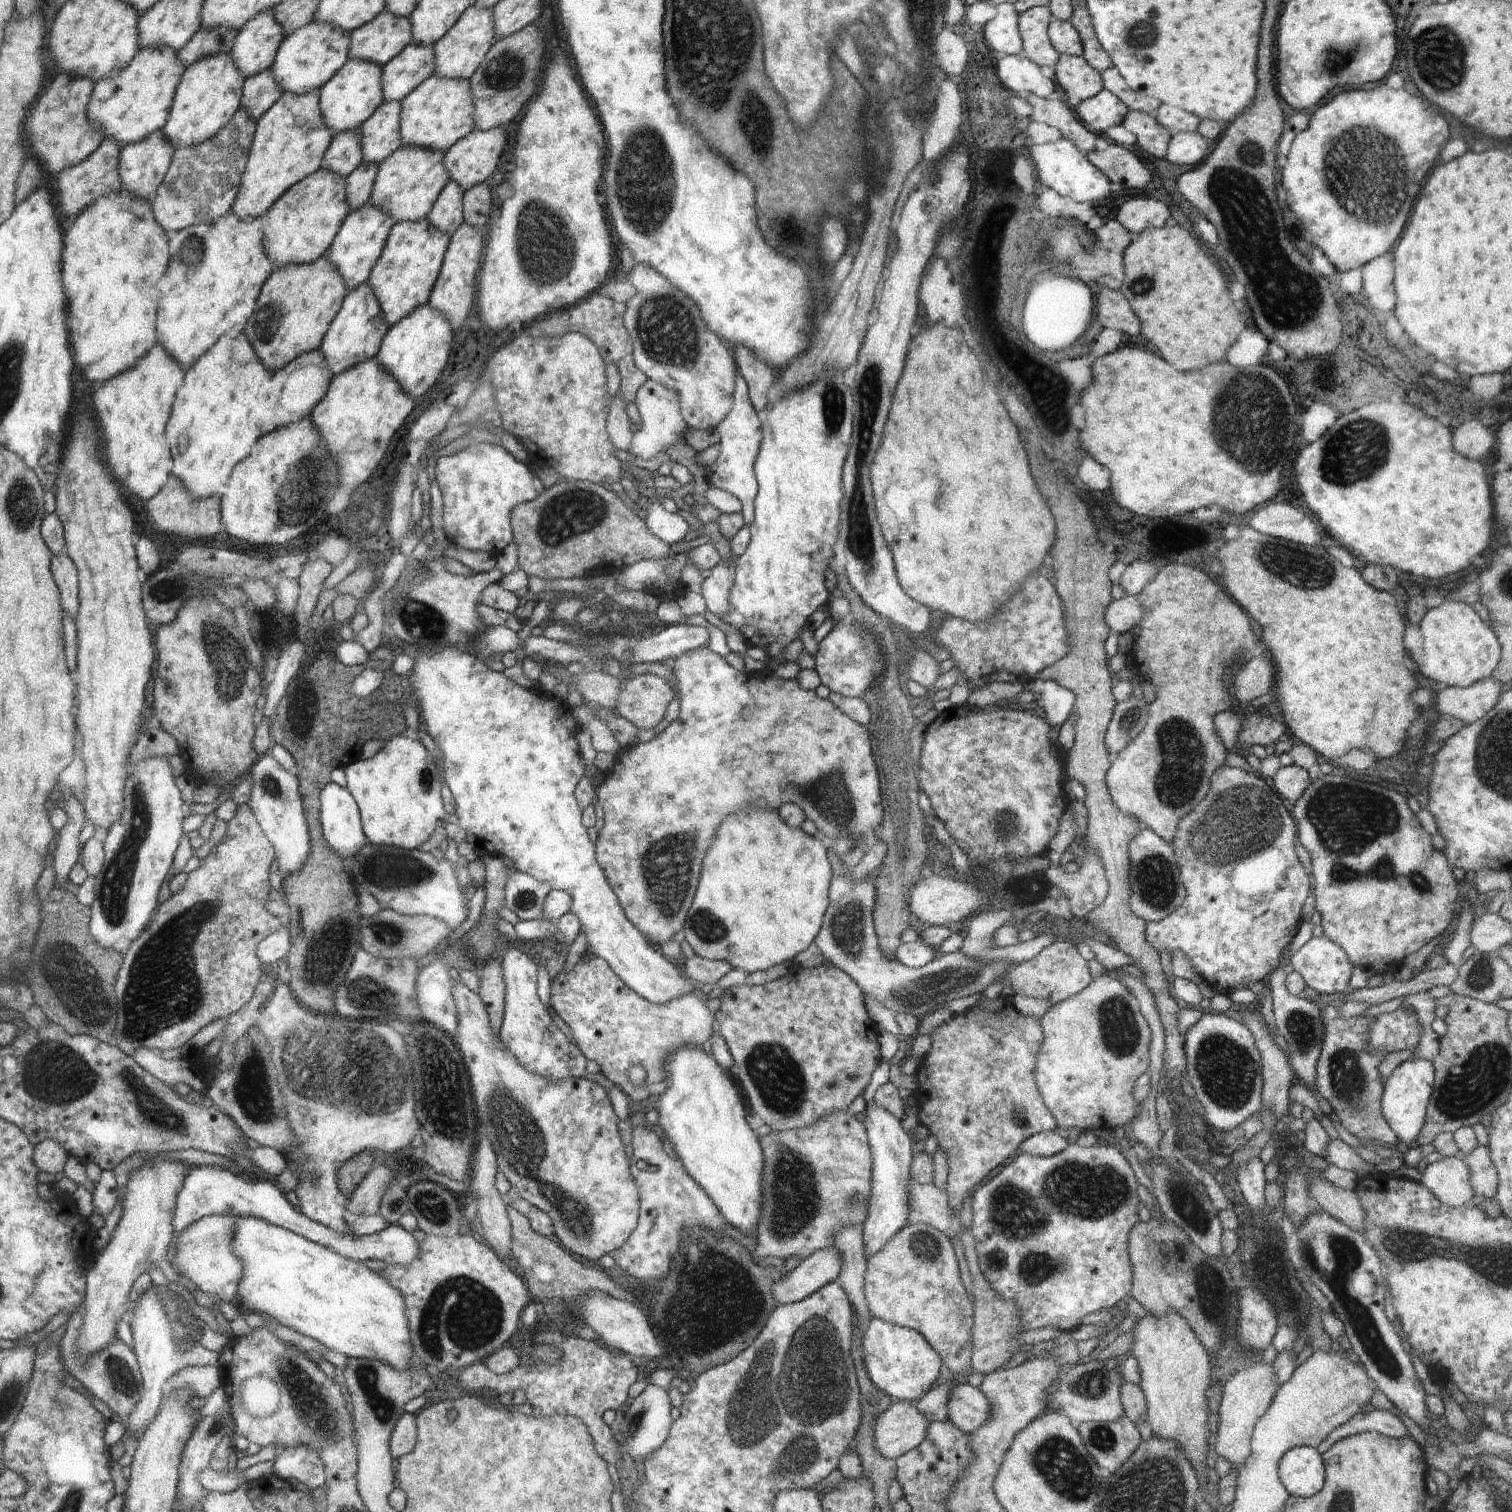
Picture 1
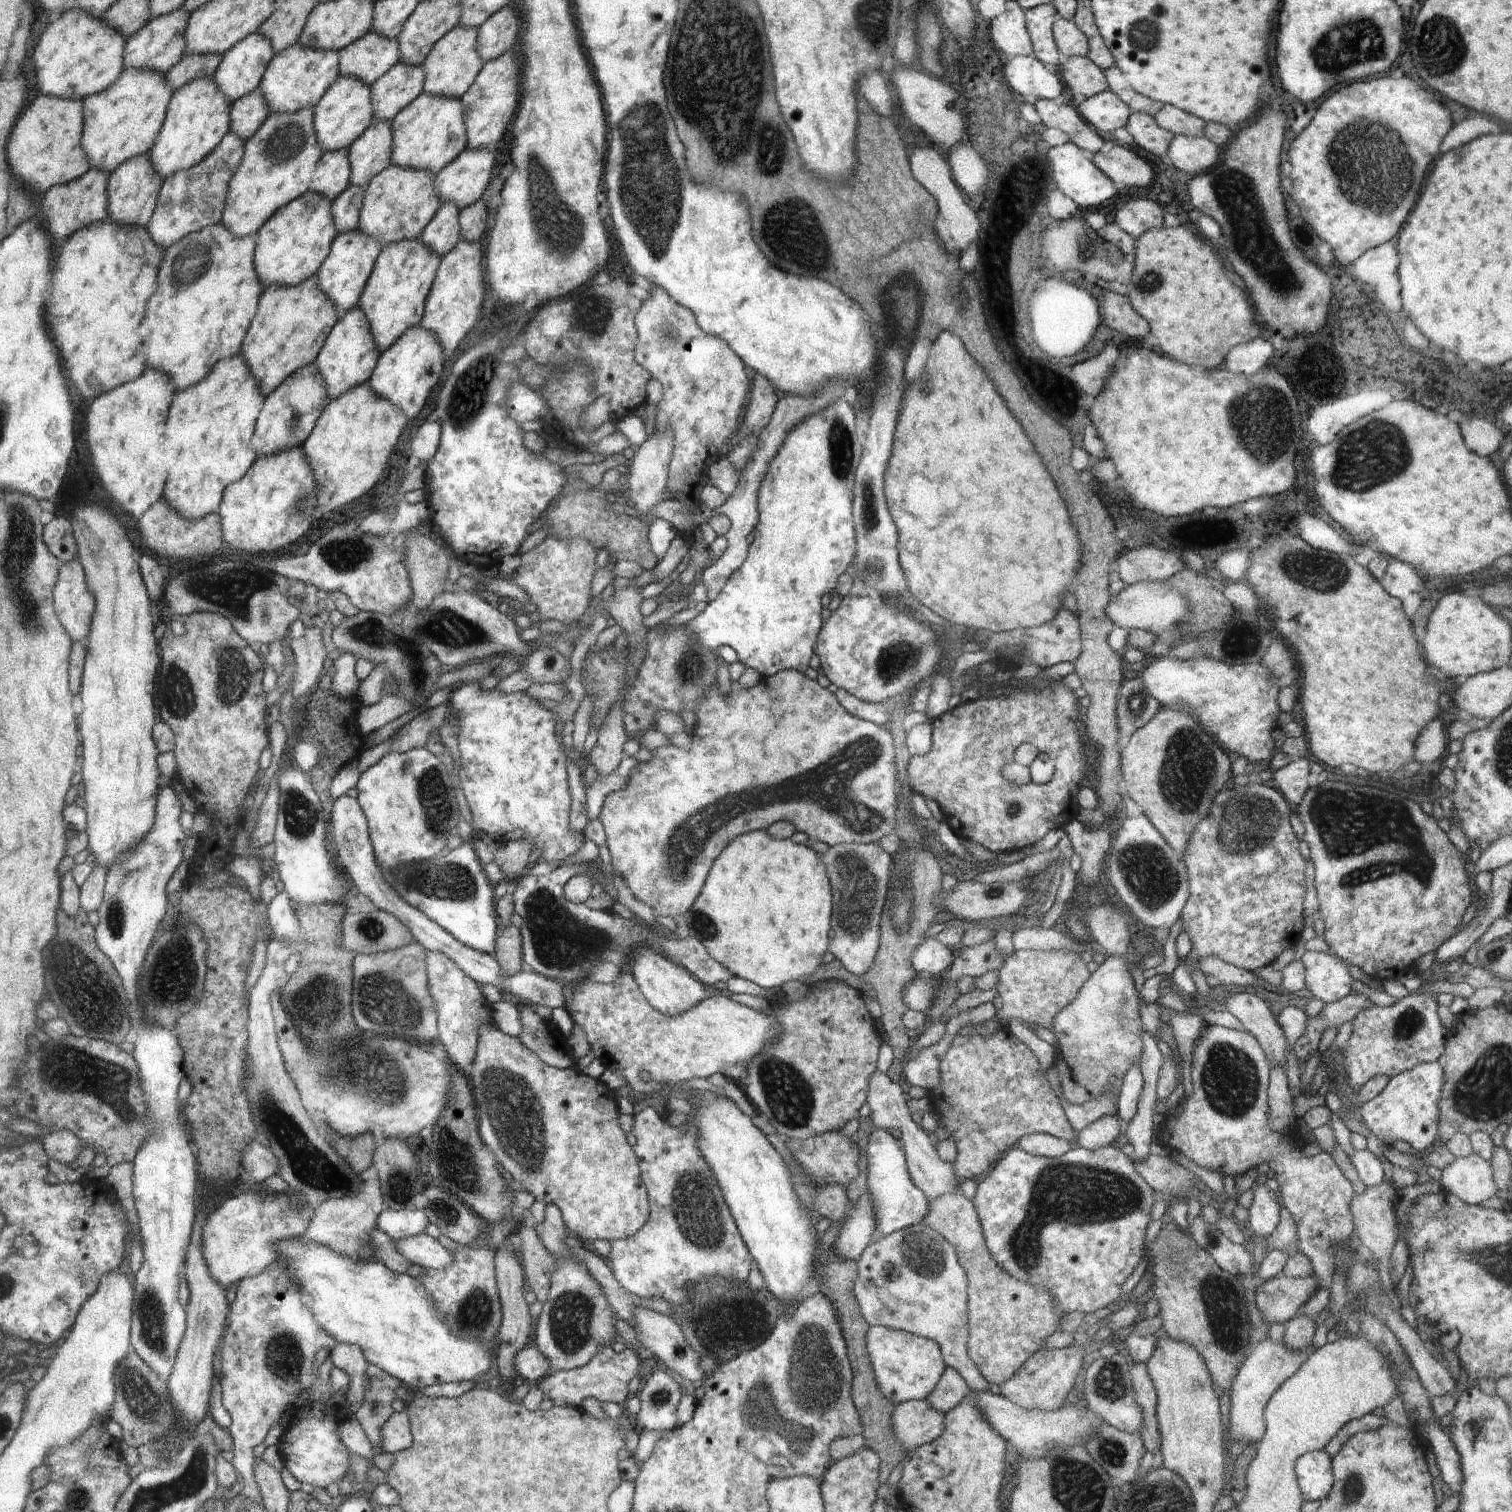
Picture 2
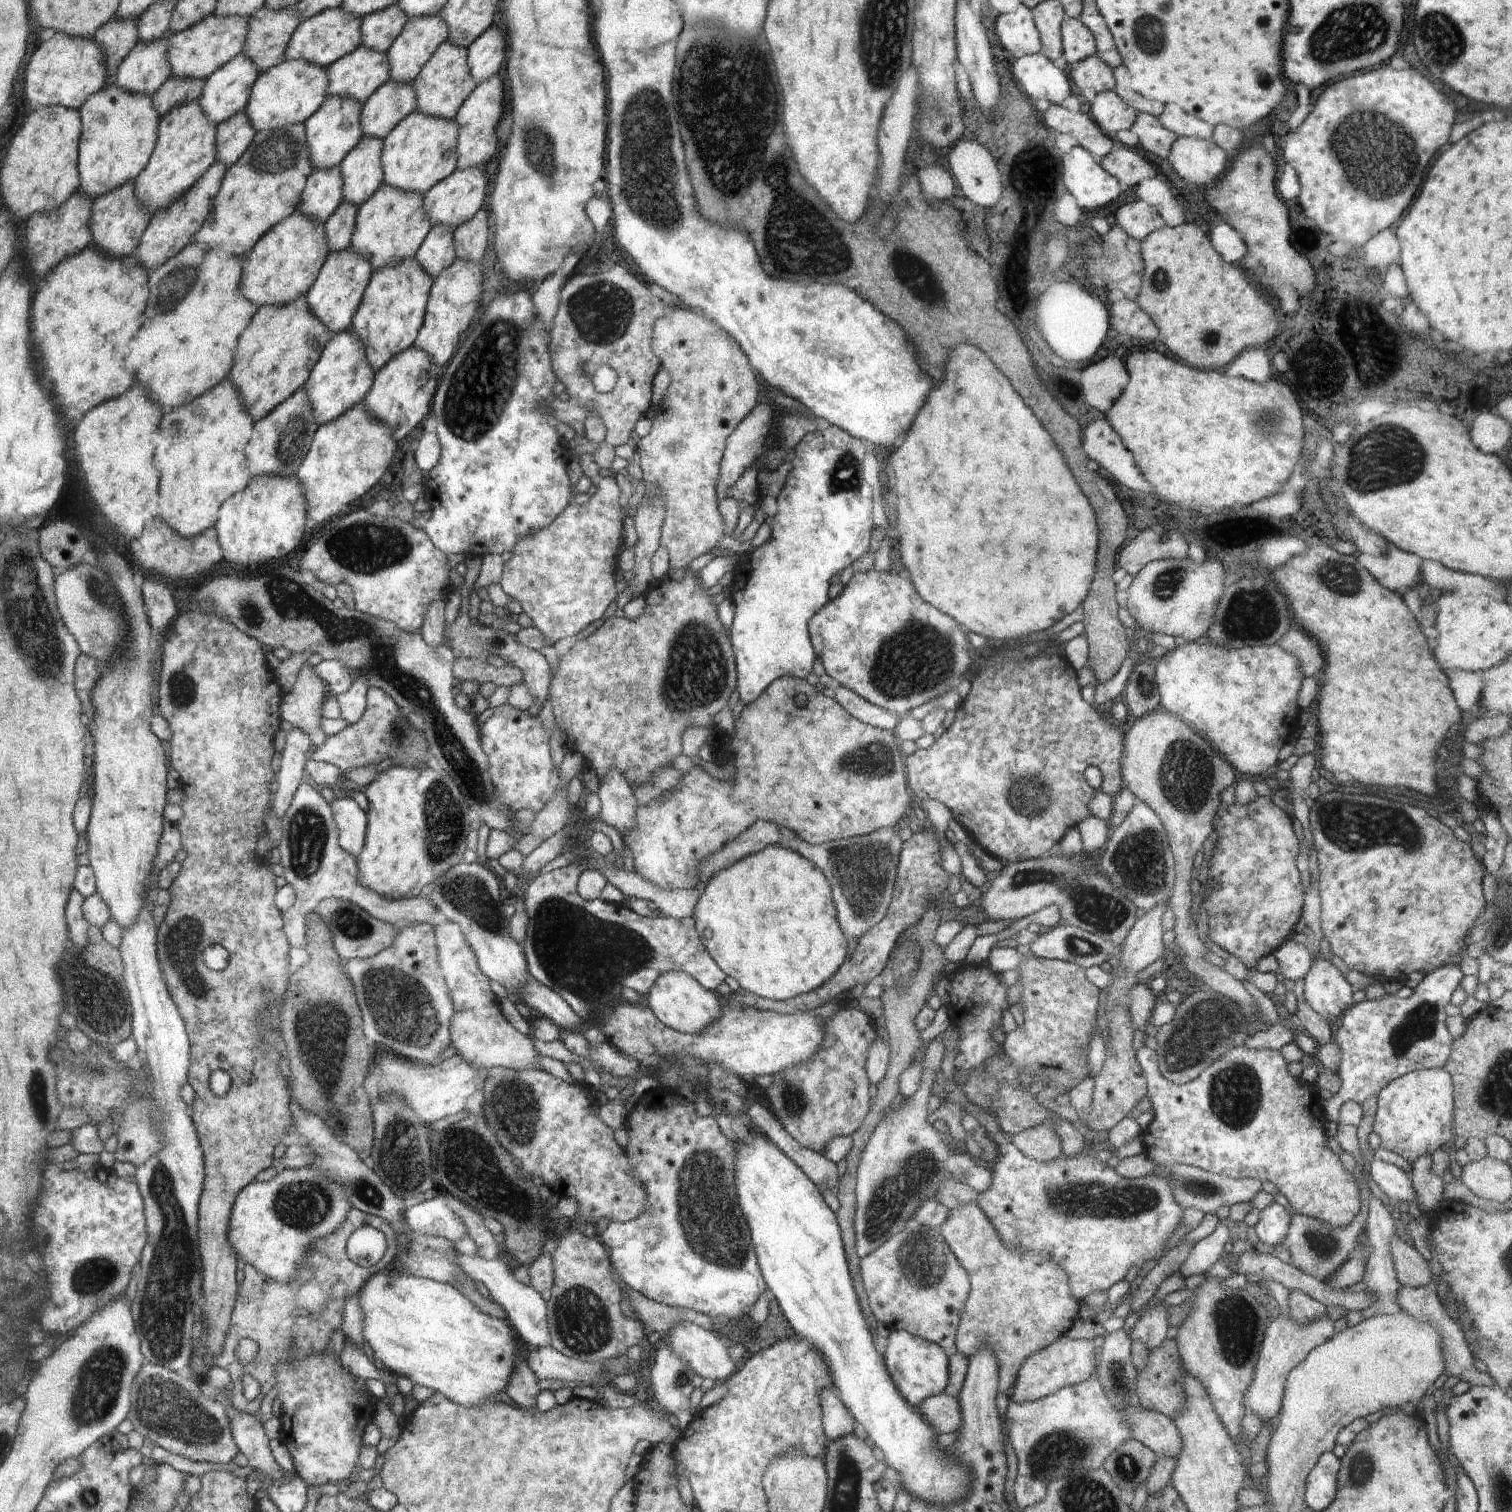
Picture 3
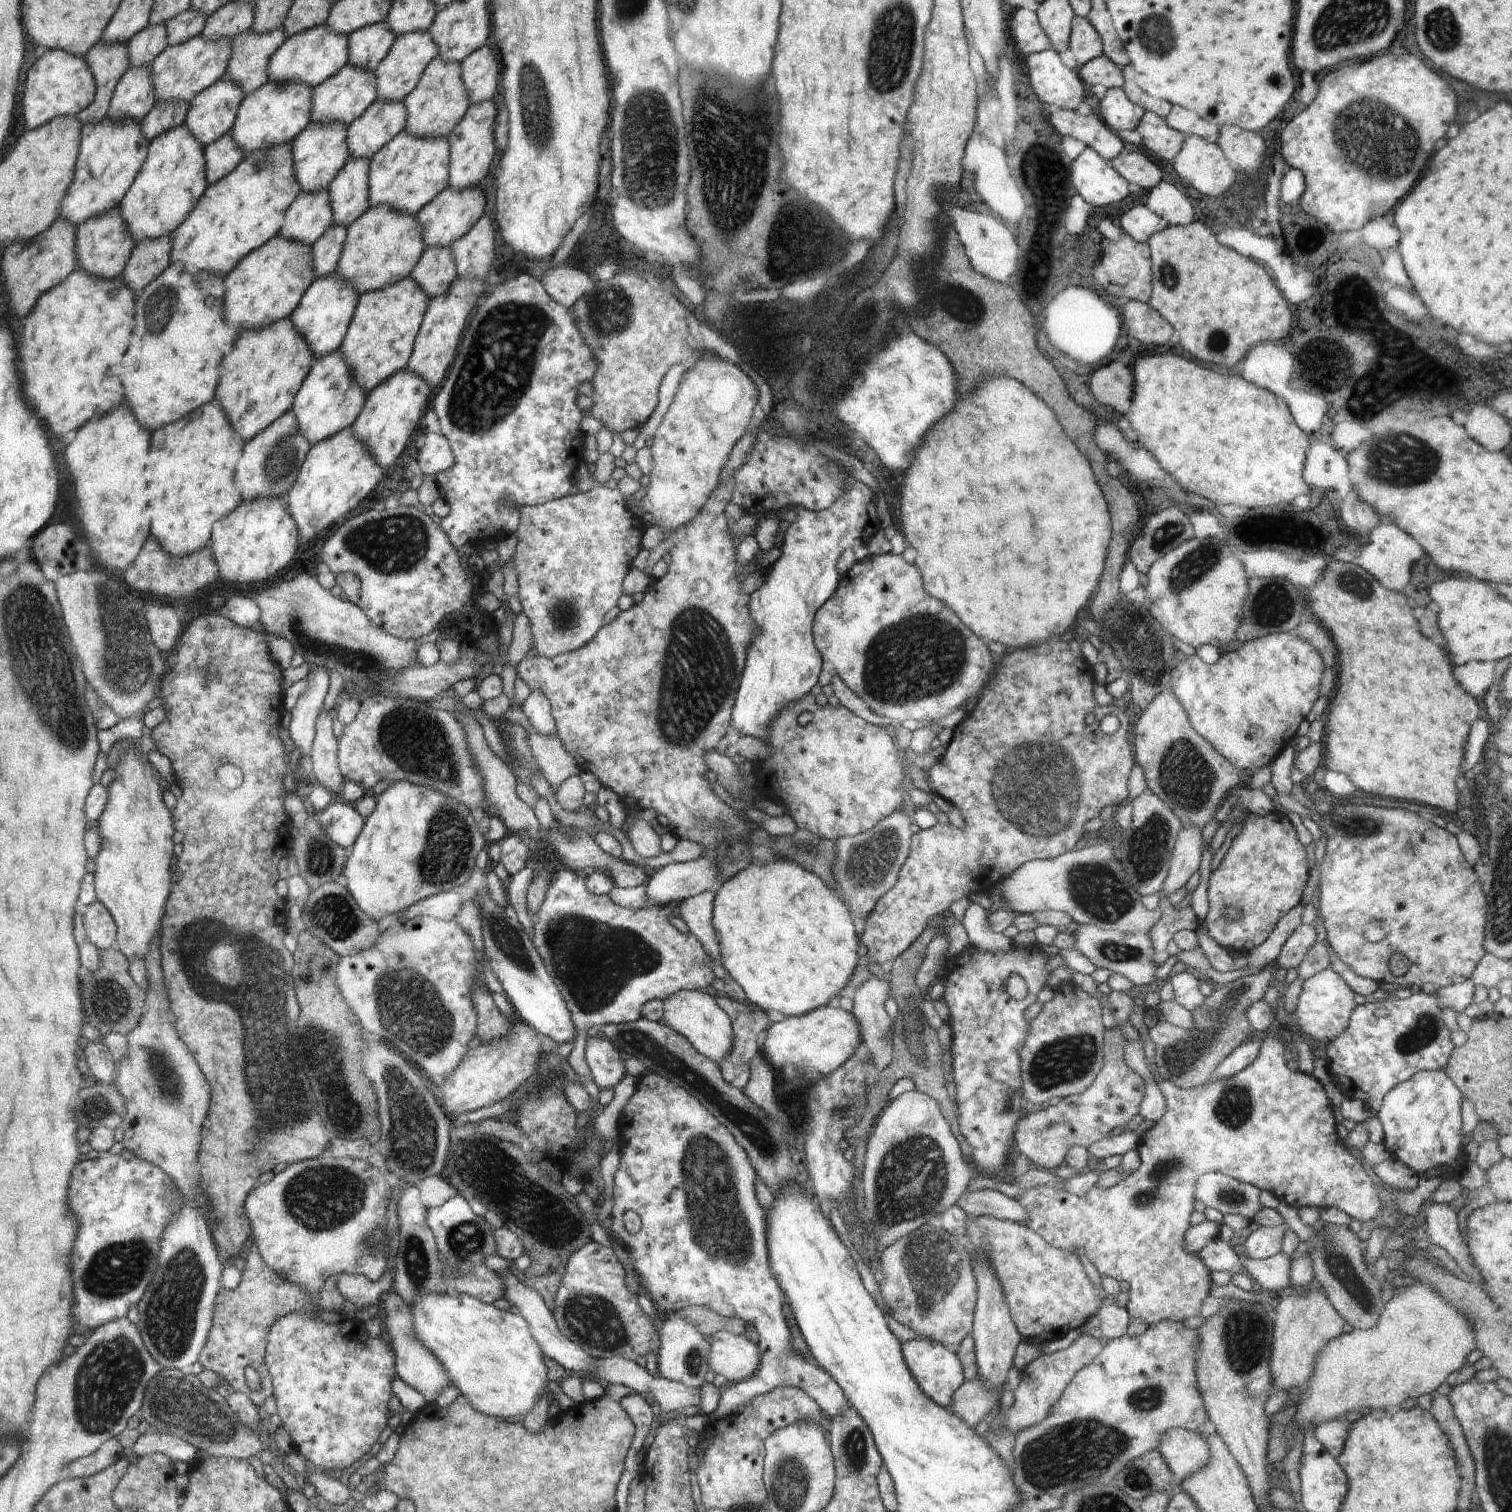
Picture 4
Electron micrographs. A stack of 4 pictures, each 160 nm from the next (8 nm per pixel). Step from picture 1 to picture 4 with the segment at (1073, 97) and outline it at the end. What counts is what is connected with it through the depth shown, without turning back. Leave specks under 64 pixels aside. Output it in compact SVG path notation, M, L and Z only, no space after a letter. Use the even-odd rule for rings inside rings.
M1104 54L1089 60L1081 66L1078 73L1086 86L1102 84L1108 89L1121 88L1124 82L1120 67Z

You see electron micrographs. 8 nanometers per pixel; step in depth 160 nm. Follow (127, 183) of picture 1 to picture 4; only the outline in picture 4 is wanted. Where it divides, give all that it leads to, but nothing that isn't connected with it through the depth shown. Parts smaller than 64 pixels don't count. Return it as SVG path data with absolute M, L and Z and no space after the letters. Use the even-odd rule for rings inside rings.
M120 206L114 207L105 214L93 216L76 226L78 268L98 278L113 279L120 276L128 266L130 255L136 250L136 240L130 234L128 224L119 208Z

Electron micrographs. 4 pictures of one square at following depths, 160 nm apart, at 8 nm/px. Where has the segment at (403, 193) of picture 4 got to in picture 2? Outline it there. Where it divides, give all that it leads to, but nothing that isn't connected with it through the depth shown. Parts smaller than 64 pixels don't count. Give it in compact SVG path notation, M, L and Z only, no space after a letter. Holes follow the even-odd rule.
M423 90L412 103L391 120L391 124L393 129L392 165L432 171L436 174L468 148L468 133L461 99L431 95Z

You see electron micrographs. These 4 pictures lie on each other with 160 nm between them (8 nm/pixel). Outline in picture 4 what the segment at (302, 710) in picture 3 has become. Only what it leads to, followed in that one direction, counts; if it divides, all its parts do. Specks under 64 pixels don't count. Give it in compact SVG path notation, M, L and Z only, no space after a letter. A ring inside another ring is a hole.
M323 708L316 718L312 744L312 777L330 793L338 792L345 781L338 766L339 740L333 734L334 720L334 713Z

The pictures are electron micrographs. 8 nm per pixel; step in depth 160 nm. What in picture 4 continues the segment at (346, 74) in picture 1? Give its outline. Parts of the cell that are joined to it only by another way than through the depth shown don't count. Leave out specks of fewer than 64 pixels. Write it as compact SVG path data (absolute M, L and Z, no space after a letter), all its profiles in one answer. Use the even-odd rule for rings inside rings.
M310 123L298 140L293 140L293 162L296 169L296 180L302 191L328 190L334 179L349 163L348 129L344 124Z

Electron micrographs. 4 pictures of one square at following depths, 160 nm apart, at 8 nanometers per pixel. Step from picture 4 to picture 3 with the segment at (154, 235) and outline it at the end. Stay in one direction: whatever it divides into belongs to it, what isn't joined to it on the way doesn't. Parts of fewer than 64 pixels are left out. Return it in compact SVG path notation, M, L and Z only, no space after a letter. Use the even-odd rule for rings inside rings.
M199 100L173 106L163 114L160 118L156 150L153 151L145 170L134 180L137 182L137 197L145 204L151 216L176 203L218 160L218 125L205 115Z

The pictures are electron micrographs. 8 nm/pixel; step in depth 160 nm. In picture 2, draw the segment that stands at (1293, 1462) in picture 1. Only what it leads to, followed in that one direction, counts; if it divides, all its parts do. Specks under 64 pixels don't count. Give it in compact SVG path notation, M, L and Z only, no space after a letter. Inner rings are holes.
M1324 1450L1307 1452L1295 1464L1298 1486L1304 1501L1326 1498L1333 1485L1331 1456Z

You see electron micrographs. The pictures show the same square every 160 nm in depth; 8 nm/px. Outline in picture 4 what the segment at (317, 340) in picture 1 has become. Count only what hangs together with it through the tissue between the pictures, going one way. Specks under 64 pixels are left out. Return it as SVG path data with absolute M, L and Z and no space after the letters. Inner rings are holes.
M289 317L262 328L242 329L236 346L225 356L224 362L221 364L221 382L214 399L225 409L226 416L229 417L233 428L245 442L248 442L276 422L286 411L291 410L296 401L297 392L304 385L316 360L317 357L309 342L297 331Z

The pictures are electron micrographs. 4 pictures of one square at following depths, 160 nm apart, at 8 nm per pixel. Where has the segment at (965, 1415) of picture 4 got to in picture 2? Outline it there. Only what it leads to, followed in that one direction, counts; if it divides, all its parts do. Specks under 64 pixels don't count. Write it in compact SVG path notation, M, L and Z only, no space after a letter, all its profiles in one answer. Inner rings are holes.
M922 1399L895 1404L891 1425L898 1444L911 1450L937 1439L943 1431L943 1420L944 1414Z

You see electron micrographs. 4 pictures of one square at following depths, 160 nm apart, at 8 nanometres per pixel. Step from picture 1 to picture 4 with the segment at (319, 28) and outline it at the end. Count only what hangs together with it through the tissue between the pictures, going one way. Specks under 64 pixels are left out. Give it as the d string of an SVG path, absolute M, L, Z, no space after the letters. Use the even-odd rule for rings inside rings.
M269 82L260 91L248 94L240 105L237 121L229 133L245 156L252 152L269 151L280 144L291 144L312 122L313 88L308 84Z

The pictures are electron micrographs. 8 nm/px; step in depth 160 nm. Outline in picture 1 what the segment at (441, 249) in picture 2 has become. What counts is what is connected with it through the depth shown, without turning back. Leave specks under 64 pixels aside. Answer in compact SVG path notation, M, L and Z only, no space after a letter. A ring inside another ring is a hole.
M449 179L436 204L426 216L439 231L452 236L464 222L465 191L455 180Z

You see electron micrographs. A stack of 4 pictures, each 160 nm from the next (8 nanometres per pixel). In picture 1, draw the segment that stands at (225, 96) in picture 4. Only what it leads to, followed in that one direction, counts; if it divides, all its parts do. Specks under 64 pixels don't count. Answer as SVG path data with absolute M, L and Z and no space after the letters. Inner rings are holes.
M273 10L264 11L239 30L230 52L245 77L257 75L273 66L286 37Z

